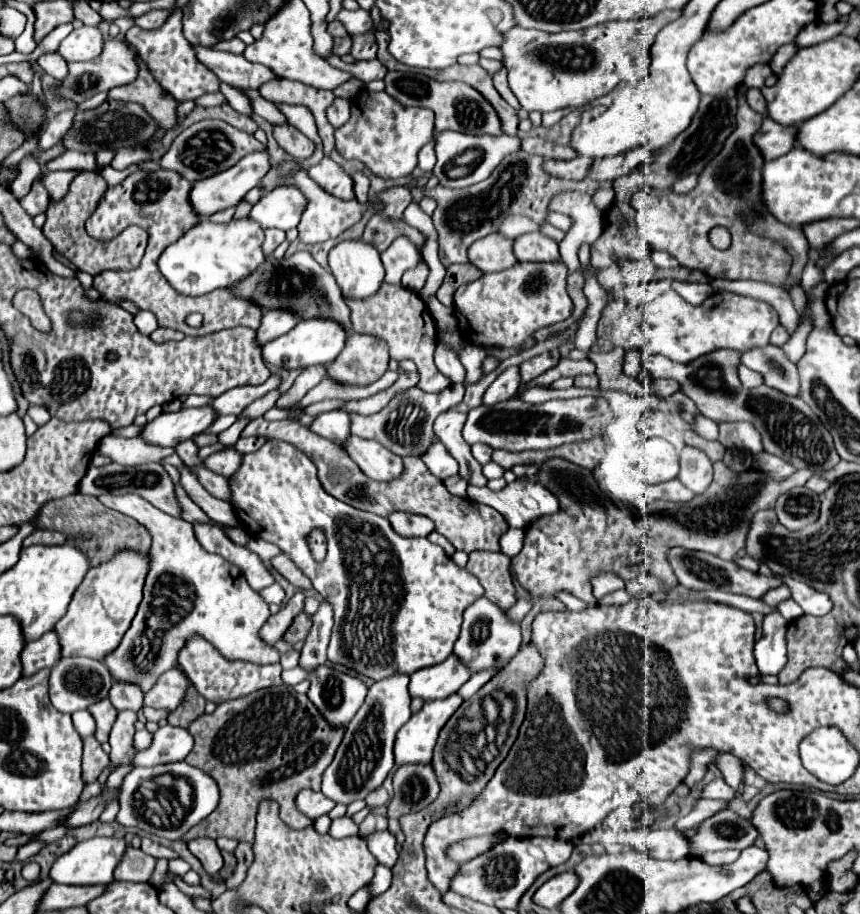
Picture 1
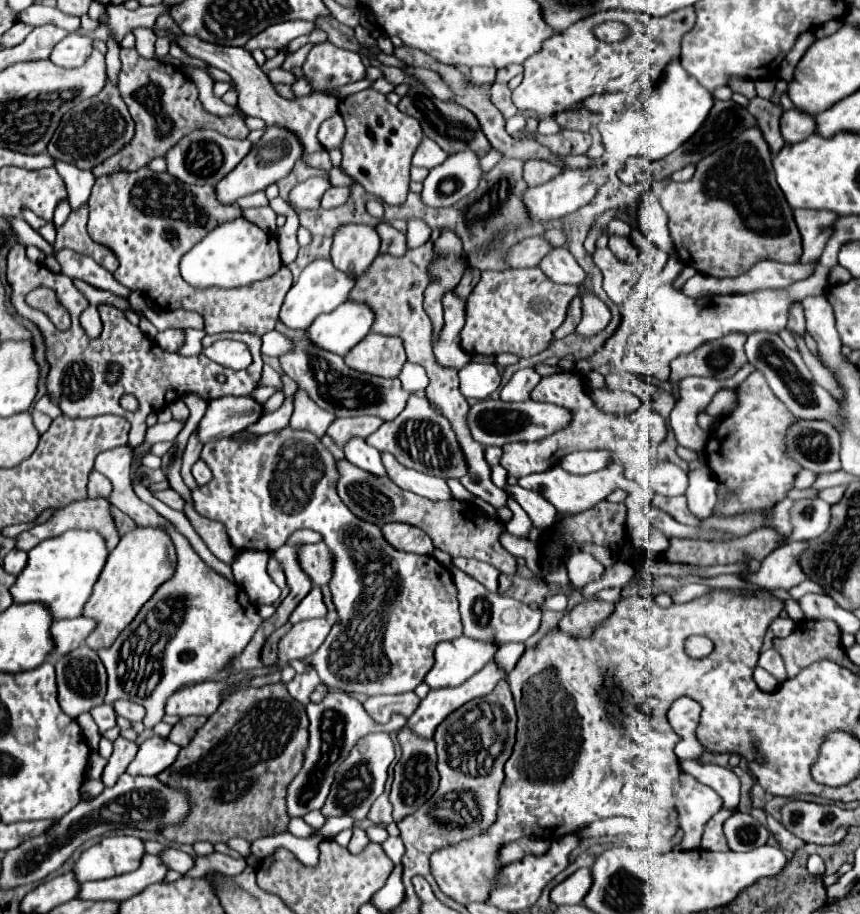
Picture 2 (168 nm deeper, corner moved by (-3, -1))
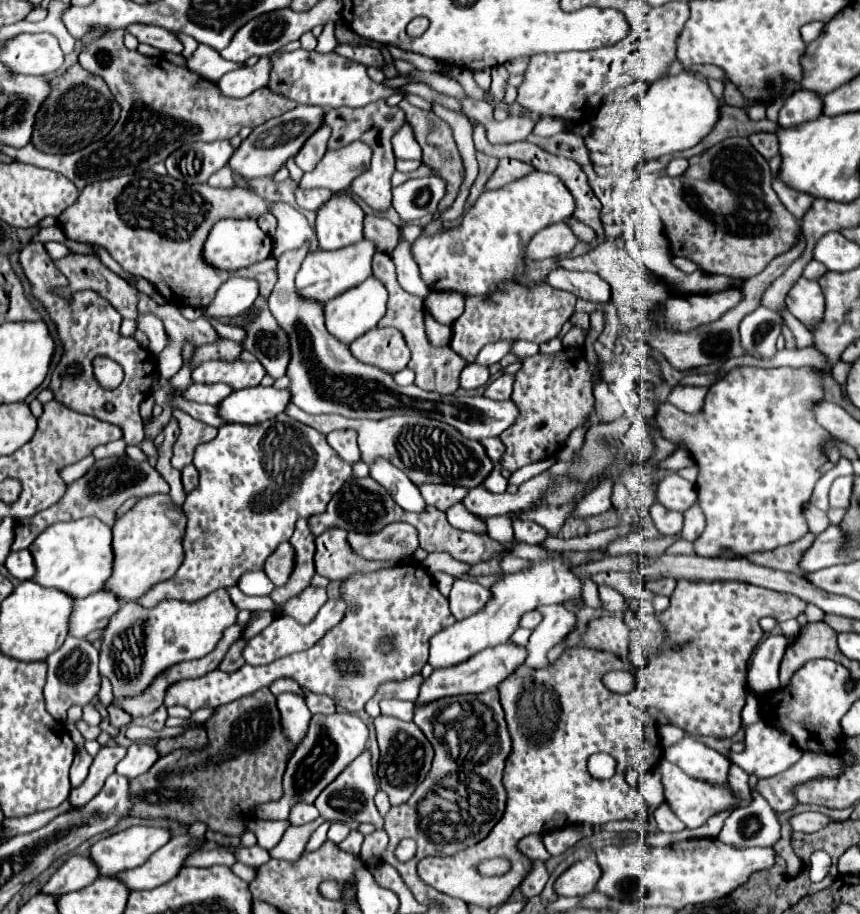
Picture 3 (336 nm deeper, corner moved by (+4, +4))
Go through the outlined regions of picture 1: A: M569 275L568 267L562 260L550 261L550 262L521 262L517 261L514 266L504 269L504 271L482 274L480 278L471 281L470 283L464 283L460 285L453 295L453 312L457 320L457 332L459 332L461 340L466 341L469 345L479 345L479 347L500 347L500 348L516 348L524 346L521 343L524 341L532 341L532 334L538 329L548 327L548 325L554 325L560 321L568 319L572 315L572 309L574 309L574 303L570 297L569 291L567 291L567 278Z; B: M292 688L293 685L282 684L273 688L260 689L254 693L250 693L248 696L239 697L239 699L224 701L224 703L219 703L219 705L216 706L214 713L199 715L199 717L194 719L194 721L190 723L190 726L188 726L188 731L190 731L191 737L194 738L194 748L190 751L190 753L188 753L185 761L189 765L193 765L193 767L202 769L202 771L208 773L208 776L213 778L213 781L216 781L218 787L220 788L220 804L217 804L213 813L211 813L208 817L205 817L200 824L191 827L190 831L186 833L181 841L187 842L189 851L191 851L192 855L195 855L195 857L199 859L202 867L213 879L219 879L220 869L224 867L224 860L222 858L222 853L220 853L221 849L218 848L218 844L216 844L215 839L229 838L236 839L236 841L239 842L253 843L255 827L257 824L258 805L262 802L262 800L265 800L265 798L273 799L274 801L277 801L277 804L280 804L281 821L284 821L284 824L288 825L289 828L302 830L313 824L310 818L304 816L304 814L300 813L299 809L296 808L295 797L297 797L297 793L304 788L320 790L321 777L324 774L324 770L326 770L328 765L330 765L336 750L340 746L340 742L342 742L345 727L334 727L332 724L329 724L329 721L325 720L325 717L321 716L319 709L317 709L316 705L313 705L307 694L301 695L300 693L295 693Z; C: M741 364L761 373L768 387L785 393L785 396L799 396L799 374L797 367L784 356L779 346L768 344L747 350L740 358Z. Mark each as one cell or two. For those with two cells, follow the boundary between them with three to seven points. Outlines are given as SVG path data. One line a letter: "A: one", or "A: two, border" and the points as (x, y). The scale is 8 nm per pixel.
A: one
B: two, border (214, 839), (197, 836), (186, 841)
C: one

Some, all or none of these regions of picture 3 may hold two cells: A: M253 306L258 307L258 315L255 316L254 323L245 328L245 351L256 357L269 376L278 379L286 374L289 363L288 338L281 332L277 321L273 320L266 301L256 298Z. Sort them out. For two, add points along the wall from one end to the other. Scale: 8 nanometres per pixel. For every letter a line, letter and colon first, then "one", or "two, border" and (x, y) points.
A: one

